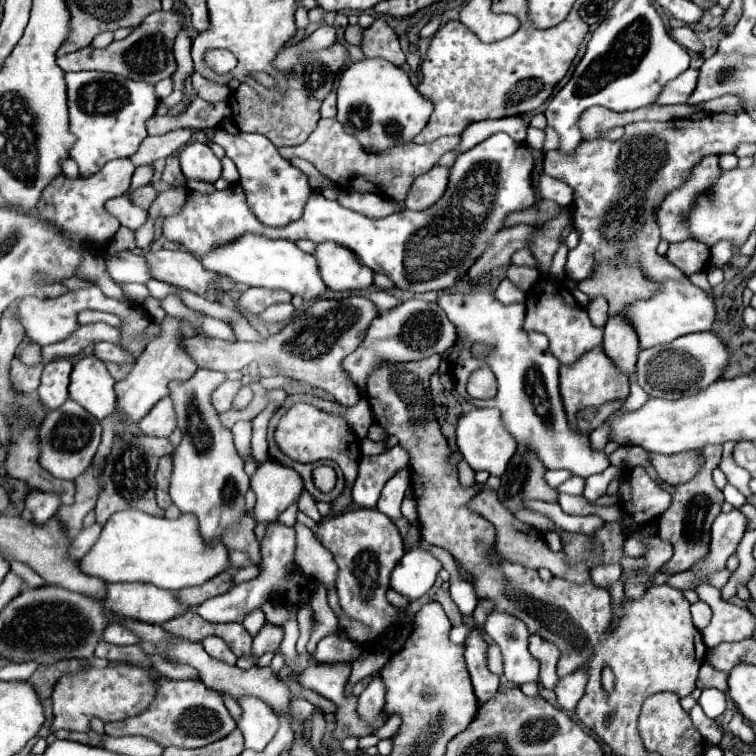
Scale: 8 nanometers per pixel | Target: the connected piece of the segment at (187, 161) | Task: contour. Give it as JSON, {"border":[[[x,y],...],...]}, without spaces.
{"border":[[[191,142],[179,154],[181,170],[187,178],[215,182],[221,176],[221,162],[207,144]]]}

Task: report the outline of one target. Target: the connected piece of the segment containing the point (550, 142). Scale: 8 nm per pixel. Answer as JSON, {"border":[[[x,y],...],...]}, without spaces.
{"border":[[[547,126],[545,128],[545,134],[546,138],[543,145],[543,149],[541,150],[543,154],[546,154],[550,150],[556,149],[559,145],[559,135],[557,134],[557,132],[555,132],[555,130],[553,130],[553,128]]]}

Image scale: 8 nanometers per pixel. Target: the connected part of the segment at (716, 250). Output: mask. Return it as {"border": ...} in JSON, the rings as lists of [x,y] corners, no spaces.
{"border":[[[719,242],[711,248],[711,260],[717,268],[723,268],[733,256],[733,246],[729,242]]]}

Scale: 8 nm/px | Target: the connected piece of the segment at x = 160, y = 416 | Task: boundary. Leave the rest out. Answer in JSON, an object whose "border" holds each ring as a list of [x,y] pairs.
{"border":[[[163,398],[159,400],[153,410],[139,422],[139,428],[143,430],[143,434],[149,436],[171,436],[171,432],[175,430],[175,410],[173,410],[173,402],[171,398]]]}

